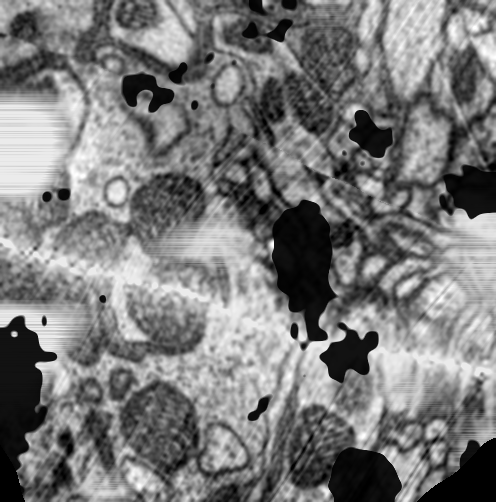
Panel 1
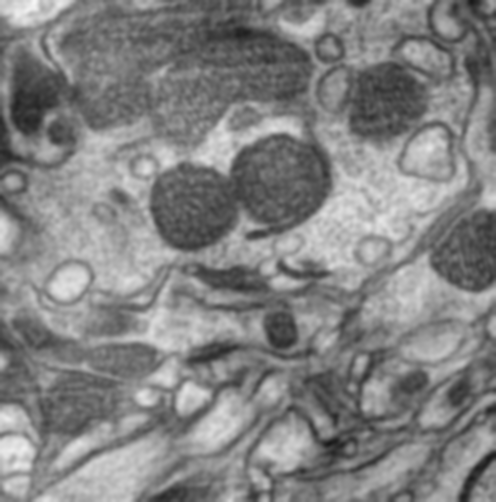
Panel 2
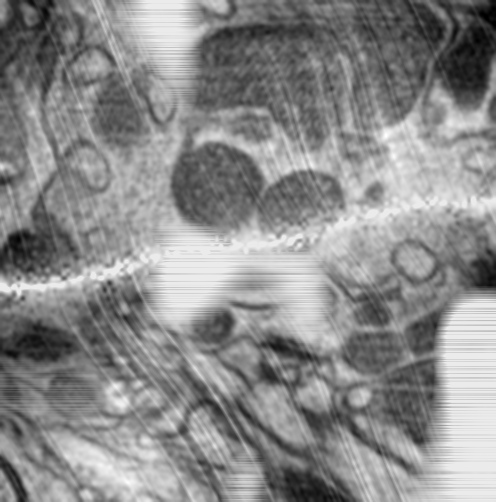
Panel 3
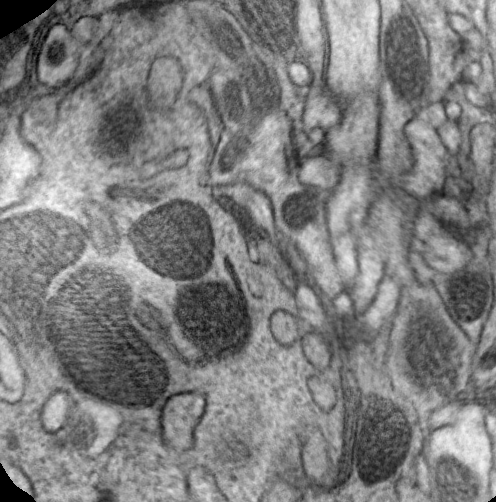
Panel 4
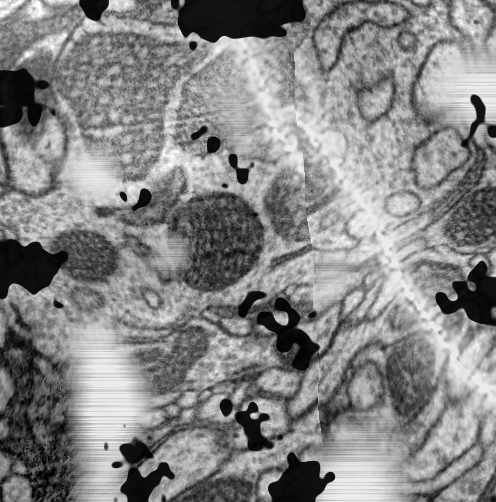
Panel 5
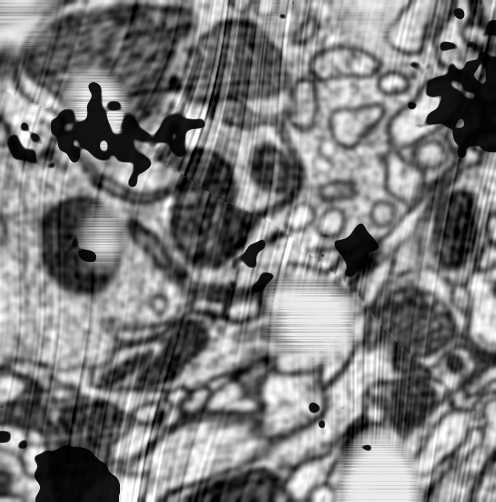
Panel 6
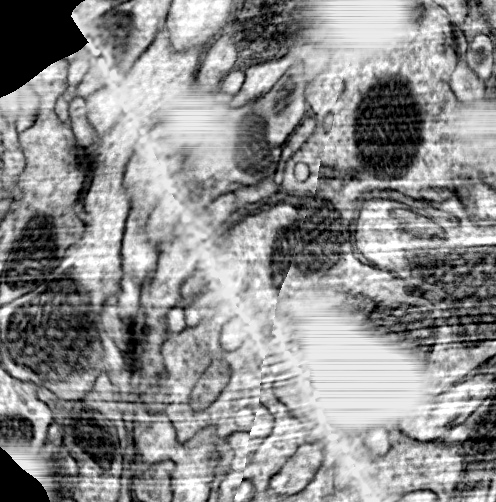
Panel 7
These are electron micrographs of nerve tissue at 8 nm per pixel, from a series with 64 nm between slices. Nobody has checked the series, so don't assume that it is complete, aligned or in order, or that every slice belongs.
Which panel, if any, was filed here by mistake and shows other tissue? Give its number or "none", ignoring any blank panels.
none

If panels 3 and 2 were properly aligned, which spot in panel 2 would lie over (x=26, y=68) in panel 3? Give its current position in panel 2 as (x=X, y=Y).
(x=493, y=54)

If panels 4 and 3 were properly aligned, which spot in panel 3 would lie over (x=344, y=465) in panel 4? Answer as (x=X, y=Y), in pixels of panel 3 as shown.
(x=45, y=220)

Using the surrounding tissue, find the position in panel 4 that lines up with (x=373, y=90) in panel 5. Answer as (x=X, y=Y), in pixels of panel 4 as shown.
(x=245, y=425)

